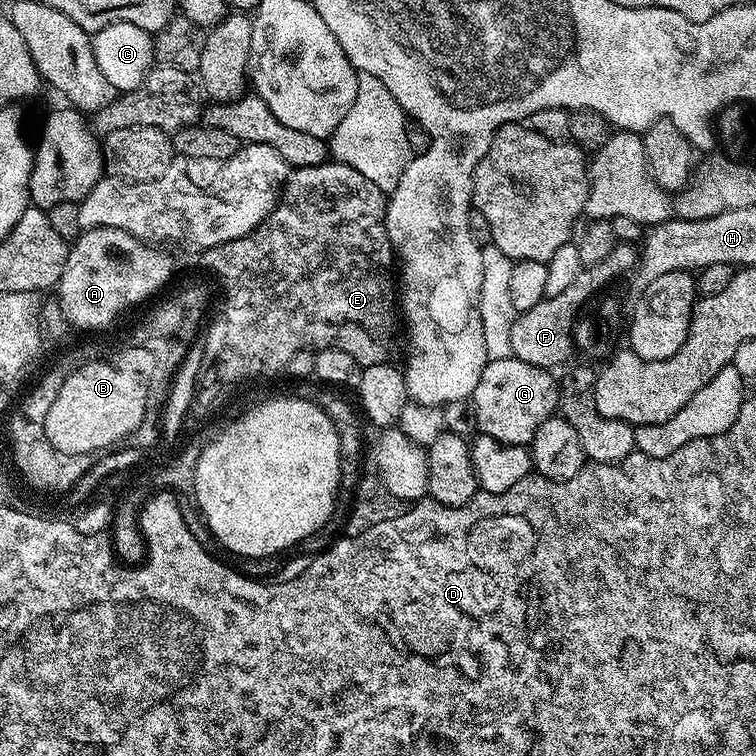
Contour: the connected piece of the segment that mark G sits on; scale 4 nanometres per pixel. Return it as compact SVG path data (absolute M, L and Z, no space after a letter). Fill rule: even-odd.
M515 358L489 360L470 397L476 428L504 445L531 445L538 426L554 415L560 403L558 380L552 375L549 369L530 366L530 362Z

